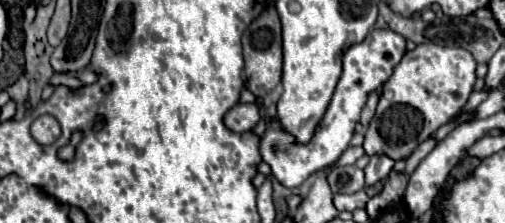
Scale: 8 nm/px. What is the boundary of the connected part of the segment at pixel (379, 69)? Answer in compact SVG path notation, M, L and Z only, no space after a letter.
M373 29L371 33L367 33L367 37L361 43L351 45L345 51L343 75L337 83L337 89L327 107L327 113L325 113L323 121L319 123L319 129L313 135L309 145L297 145L295 139L289 133L285 133L283 129L269 127L265 131L265 135L261 137L261 157L265 163L271 165L273 177L281 185L285 185L289 189L299 187L313 171L327 167L341 157L341 153L349 147L355 125L359 121L359 113L361 113L363 105L367 103L369 93L377 91L391 77L395 65L403 57L403 53L405 53L405 39L399 33L387 31L387 29Z

